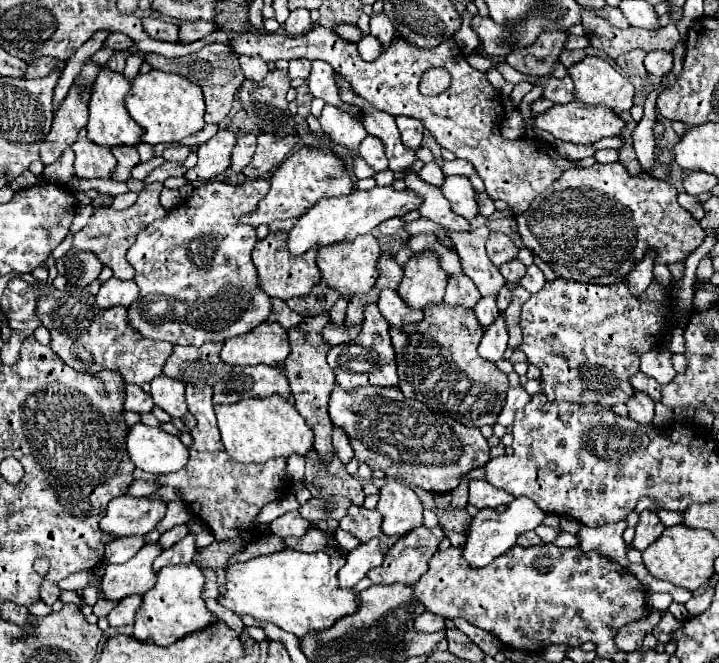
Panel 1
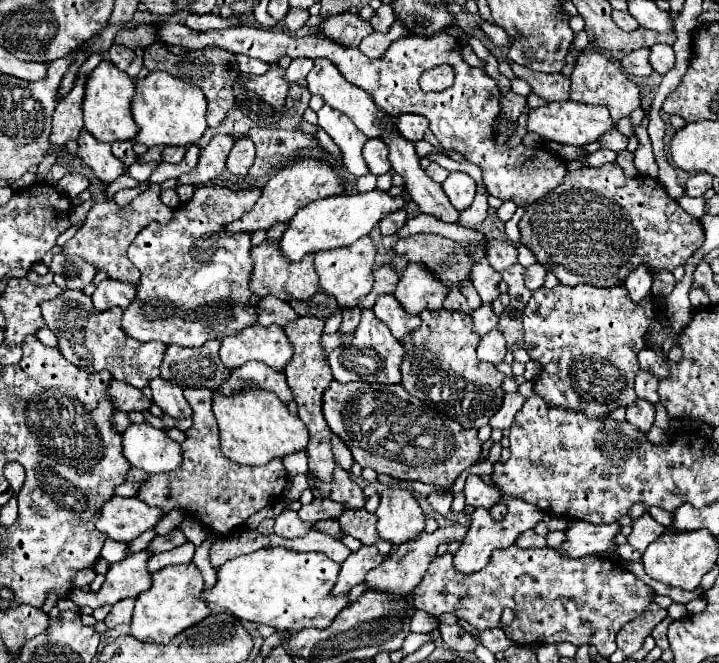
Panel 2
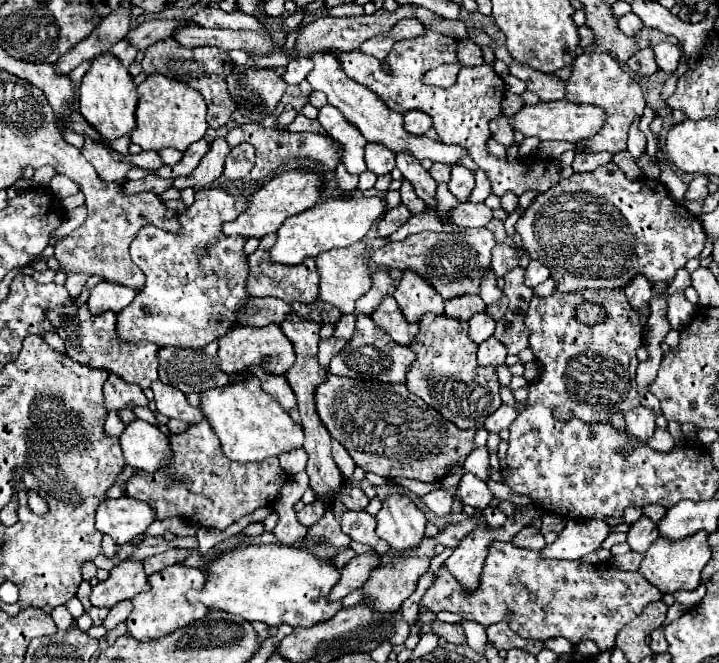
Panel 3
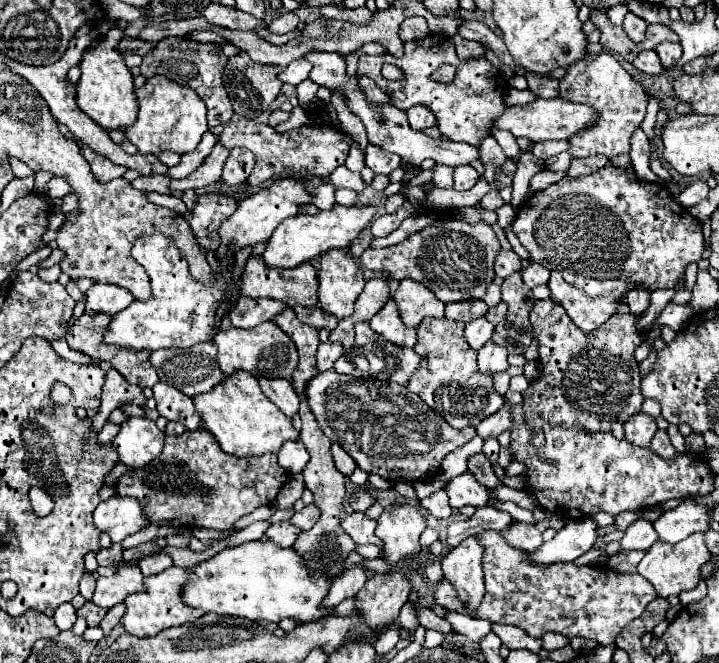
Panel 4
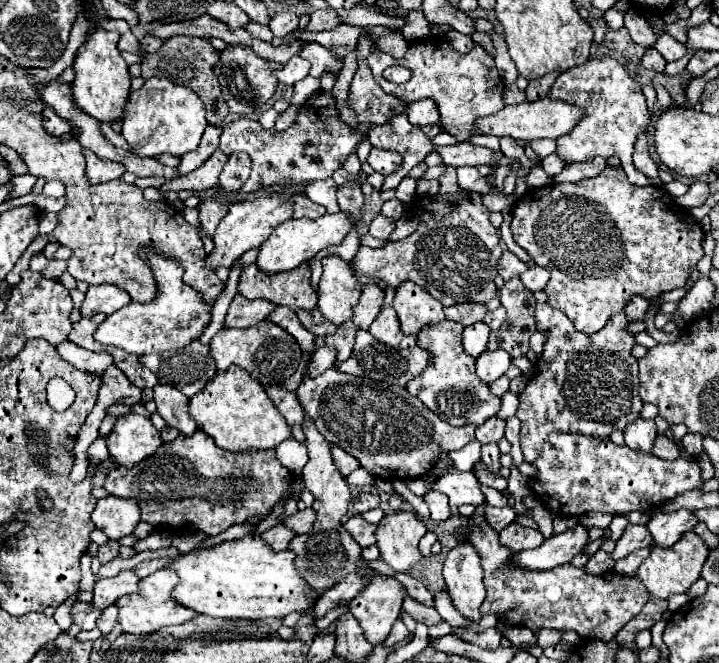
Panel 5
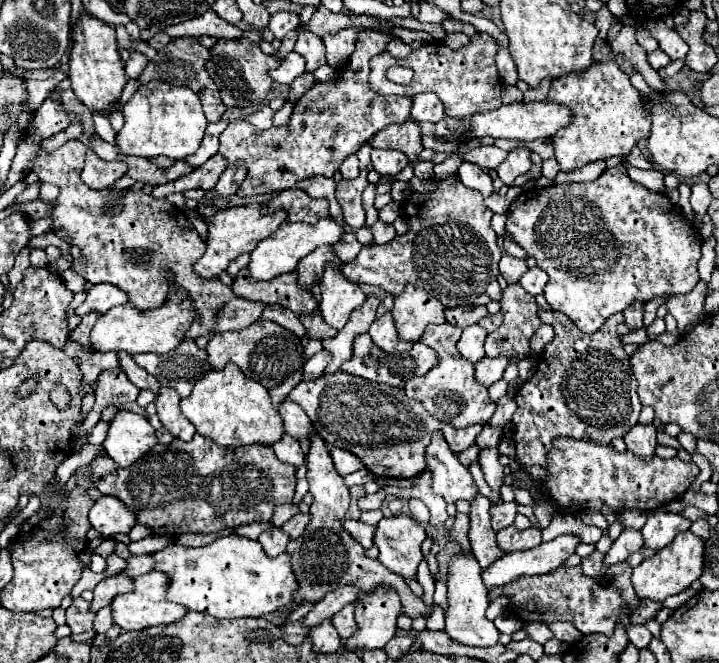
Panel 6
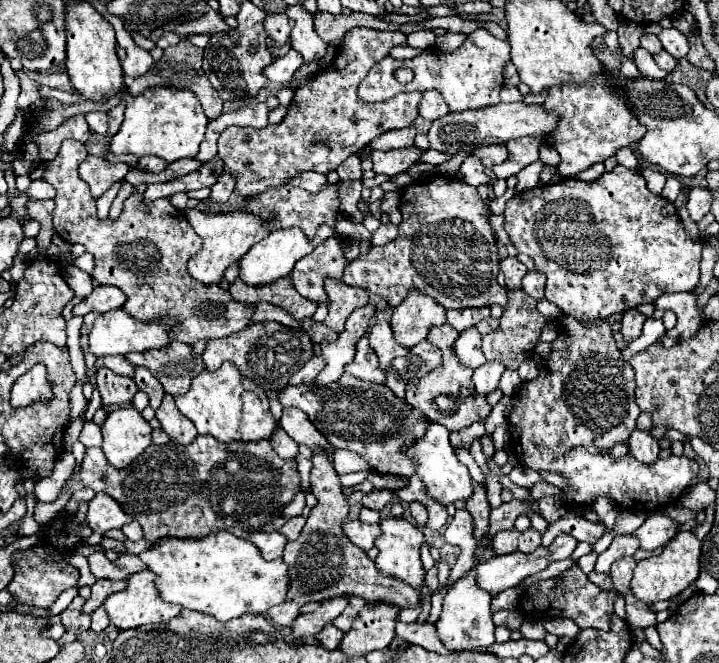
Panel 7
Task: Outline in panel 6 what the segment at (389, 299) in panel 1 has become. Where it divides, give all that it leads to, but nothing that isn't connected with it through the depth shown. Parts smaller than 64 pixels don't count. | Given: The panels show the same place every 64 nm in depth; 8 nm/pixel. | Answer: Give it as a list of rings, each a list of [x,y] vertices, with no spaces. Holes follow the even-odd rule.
[[[386,312],[380,318],[376,318],[372,322],[368,334],[372,336],[372,342],[378,348],[382,348],[386,354],[400,354],[400,352],[408,352],[410,350],[410,344],[398,340],[396,328],[394,328],[394,320],[392,320],[390,312]]]

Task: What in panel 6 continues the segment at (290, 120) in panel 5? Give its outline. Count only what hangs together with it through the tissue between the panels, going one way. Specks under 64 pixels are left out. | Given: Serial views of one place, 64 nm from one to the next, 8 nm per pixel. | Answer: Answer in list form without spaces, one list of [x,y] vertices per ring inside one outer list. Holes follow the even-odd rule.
[[[286,102],[280,110],[276,110],[274,114],[274,126],[282,126],[290,120],[290,114],[292,114],[292,102]]]

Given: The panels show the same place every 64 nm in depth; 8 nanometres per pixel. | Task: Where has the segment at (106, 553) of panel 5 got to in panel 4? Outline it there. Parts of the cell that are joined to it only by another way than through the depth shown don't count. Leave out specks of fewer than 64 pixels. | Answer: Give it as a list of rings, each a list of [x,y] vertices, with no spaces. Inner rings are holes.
[[[113,543],[110,548],[102,548],[96,554],[99,566],[108,567],[119,563],[122,560],[123,547],[120,543]]]

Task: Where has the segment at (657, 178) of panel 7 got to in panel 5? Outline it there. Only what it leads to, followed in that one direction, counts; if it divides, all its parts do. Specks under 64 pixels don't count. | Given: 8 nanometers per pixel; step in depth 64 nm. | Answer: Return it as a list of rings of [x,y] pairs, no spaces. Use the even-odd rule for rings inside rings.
[[[610,56],[590,58],[586,64],[566,70],[556,78],[548,96],[554,100],[574,104],[584,110],[580,124],[576,124],[576,128],[566,136],[556,138],[556,154],[562,158],[564,164],[588,162],[596,156],[602,158],[618,156],[630,183],[637,186],[654,185],[632,164],[634,144],[638,136],[648,130],[652,118],[646,108],[646,100],[640,90],[640,84],[628,76],[628,72],[622,68],[622,64],[616,58]]]

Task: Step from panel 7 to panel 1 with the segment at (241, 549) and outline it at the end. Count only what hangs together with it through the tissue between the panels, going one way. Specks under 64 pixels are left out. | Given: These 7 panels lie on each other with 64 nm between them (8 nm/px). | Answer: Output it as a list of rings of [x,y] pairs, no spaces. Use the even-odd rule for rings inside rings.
[[[280,550],[264,556],[236,562],[224,568],[226,588],[218,602],[238,616],[252,616],[260,622],[272,622],[286,632],[302,638],[310,630],[330,628],[338,618],[356,612],[356,596],[350,588],[338,588],[338,568],[344,558],[332,558],[324,552],[304,554],[296,550]]]

